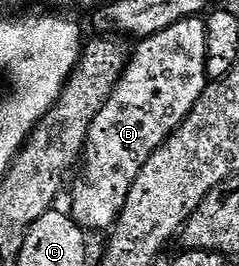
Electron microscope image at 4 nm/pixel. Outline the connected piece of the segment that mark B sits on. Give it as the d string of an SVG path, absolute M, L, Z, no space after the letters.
M188 17L167 27L167 31L159 31L159 35L142 37L136 42L125 74L119 79L115 91L107 99L103 111L95 115L89 128L89 137L85 140L83 152L85 178L73 189L73 209L71 208L73 220L82 229L112 230L113 222L121 214L123 203L127 203L131 183L135 183L135 179L139 179L139 171L143 171L143 163L147 163L147 159L151 159L156 149L161 148L161 144L180 127L183 119L187 119L191 107L195 107L199 95L203 95L207 84L206 55L205 23L201 17Z

